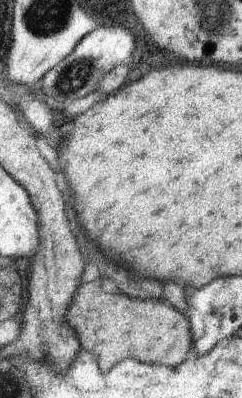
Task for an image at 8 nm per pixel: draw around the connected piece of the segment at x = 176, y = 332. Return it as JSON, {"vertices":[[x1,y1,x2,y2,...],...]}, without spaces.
{"vertices":[[102,278,78,286,65,319,72,326,79,345,86,352,96,354,102,374,125,358,176,366,191,355,192,331,187,315,167,300,136,300,123,295]]}

